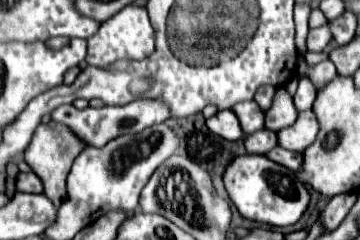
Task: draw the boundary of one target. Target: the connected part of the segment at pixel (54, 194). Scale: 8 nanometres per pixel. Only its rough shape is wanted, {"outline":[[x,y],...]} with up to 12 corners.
{"outline":[[38,124],[24,152],[56,206],[84,144],[64,124]]}

